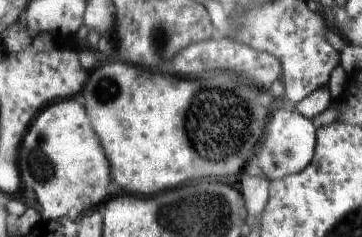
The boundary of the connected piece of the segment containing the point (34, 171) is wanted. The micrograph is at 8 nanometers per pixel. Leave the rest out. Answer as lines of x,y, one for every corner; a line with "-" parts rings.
62,100
50,105
42,116
35,120
34,128
27,133
22,146
21,171
25,187
32,188
41,203
41,212
46,220
60,220
69,215
79,215
84,210
92,210
110,196
110,186
114,182
112,160
90,120
86,106
78,100

